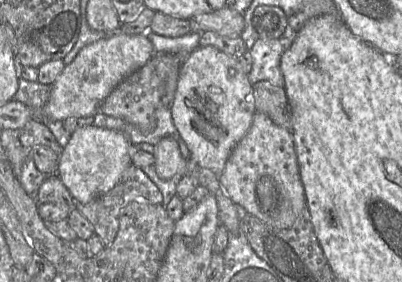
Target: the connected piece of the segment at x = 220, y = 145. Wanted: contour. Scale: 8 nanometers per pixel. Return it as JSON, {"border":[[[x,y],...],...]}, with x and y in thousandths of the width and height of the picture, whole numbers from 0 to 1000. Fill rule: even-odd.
{"border":[[[530,163],[490,170],[450,230],[440,312],[425,376],[428,422],[453,493],[473,532],[475,557],[500,596],[545,621],[590,507],[617,468],[637,397],[629,301],[592,209]]]}

